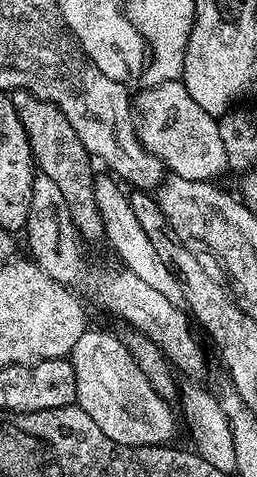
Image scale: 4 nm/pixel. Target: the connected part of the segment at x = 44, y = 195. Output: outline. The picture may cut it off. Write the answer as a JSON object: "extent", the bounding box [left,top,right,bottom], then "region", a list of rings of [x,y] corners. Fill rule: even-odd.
{"extent":[23,173,205,377],"region":[[[40,173],[33,177],[31,209],[23,228],[24,235],[29,242],[28,254],[32,262],[43,269],[51,281],[59,281],[59,285],[69,288],[78,296],[89,297],[90,304],[93,302],[95,306],[118,315],[127,323],[133,319],[134,305],[139,309],[140,334],[150,339],[178,372],[186,371],[185,375],[189,377],[199,376],[197,374],[205,367],[205,351],[197,340],[198,332],[190,316],[171,305],[162,294],[142,282],[141,278],[135,277],[135,273],[117,265],[112,267],[109,263],[96,263],[95,260],[88,259],[85,256],[86,244],[73,223],[67,201],[63,201],[63,192],[59,190],[59,185],[55,185],[55,181],[51,181],[51,177]]]}

